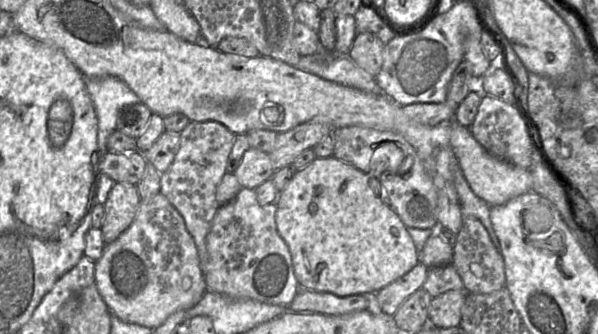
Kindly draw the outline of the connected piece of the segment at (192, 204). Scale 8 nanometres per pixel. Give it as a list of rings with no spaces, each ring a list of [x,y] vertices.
[[[216,121],[190,122],[180,132],[180,145],[169,168],[161,174],[160,193],[176,208],[194,239],[201,269],[208,258],[206,237],[219,204],[216,188],[226,173],[235,134]]]

